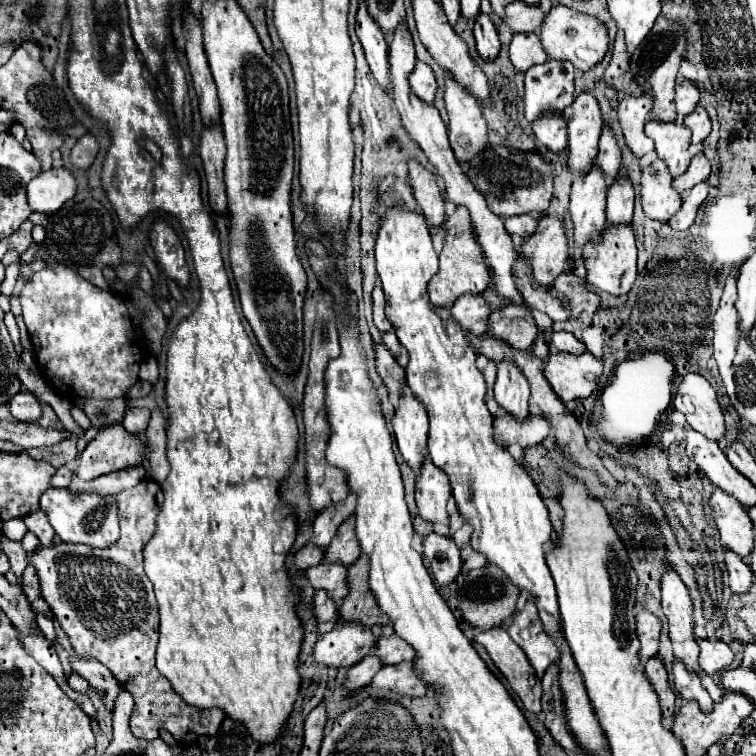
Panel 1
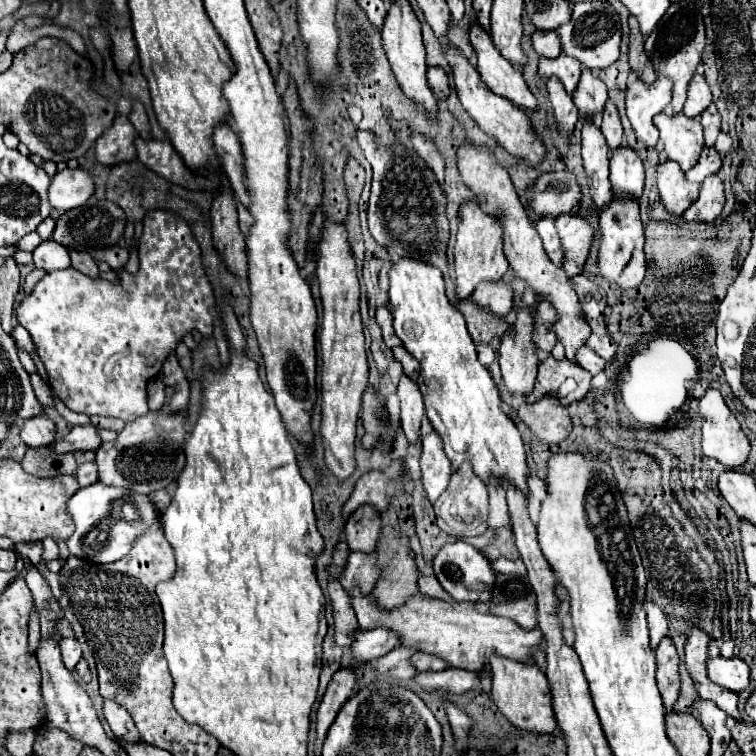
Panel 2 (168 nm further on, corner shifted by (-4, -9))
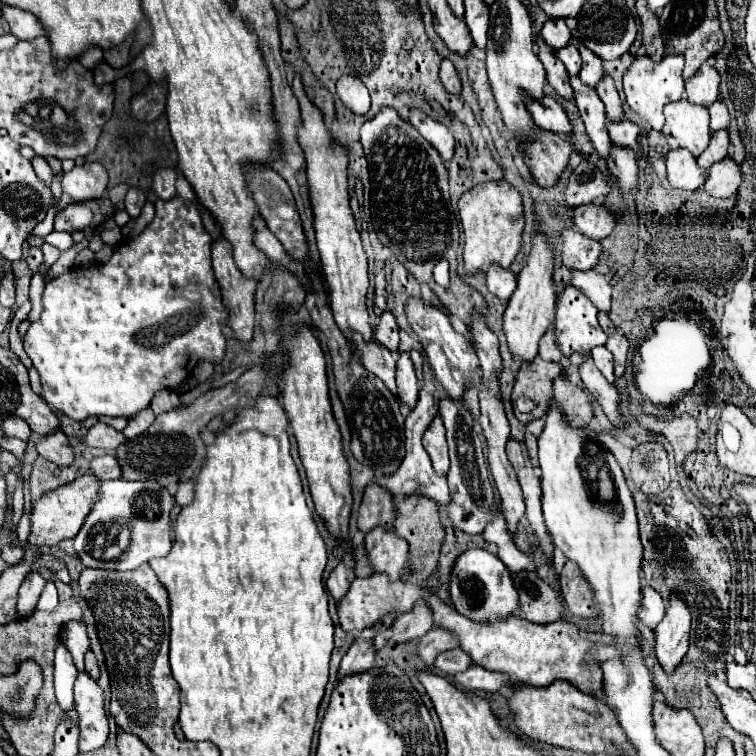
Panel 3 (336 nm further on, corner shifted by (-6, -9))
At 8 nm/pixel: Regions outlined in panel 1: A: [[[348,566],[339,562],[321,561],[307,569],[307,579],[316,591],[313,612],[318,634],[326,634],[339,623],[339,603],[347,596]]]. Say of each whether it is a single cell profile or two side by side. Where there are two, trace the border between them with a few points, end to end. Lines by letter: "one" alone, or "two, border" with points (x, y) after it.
A: two, border (317, 590), (324, 589), (338, 604)

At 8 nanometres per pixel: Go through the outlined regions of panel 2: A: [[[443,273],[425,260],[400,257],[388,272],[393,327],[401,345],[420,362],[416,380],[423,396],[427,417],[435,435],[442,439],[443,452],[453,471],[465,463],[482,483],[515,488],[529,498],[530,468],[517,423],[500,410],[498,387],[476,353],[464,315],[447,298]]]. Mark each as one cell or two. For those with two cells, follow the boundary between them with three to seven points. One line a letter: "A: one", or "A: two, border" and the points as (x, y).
A: one

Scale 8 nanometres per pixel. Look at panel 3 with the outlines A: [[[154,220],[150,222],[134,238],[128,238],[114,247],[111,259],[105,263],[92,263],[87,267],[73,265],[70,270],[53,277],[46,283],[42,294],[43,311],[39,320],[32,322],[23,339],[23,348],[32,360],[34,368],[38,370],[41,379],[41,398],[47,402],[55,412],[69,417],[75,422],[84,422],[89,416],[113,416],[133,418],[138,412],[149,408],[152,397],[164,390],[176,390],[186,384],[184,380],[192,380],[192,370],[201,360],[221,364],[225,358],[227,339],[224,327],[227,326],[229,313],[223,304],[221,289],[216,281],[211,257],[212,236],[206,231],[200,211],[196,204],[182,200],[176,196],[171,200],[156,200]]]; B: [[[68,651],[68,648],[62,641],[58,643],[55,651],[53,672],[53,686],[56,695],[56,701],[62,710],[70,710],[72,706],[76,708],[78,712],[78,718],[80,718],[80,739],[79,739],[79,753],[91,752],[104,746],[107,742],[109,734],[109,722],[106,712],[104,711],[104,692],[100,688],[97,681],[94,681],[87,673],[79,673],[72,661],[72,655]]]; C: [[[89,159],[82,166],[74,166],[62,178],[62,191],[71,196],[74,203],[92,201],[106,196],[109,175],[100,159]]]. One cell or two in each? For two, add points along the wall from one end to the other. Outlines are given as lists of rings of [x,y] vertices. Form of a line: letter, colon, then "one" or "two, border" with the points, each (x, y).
A: one
B: two, border (78, 672), (72, 687), (74, 705)
C: one

